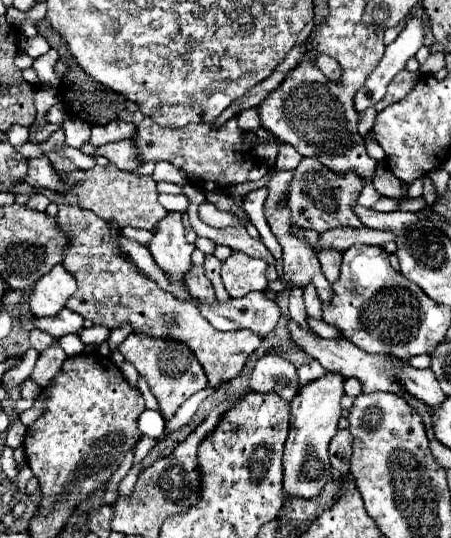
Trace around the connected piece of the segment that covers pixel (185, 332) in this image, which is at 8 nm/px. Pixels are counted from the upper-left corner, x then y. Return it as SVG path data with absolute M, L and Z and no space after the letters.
M61 198L57 226L69 238L69 244L63 250L61 266L77 280L77 290L67 300L69 310L107 328L119 328L123 322L127 322L131 324L135 334L145 334L163 340L179 340L197 356L199 364L203 366L209 378L209 386L213 388L239 376L249 354L259 346L259 336L249 334L249 330L215 330L201 316L201 310L193 302L175 298L171 292L163 290L155 280L147 278L131 262L131 258L121 252L117 240L121 236L121 230L113 230L105 222L99 222L99 218L95 218L95 214L91 214L89 210L81 210L77 204L67 206Z

